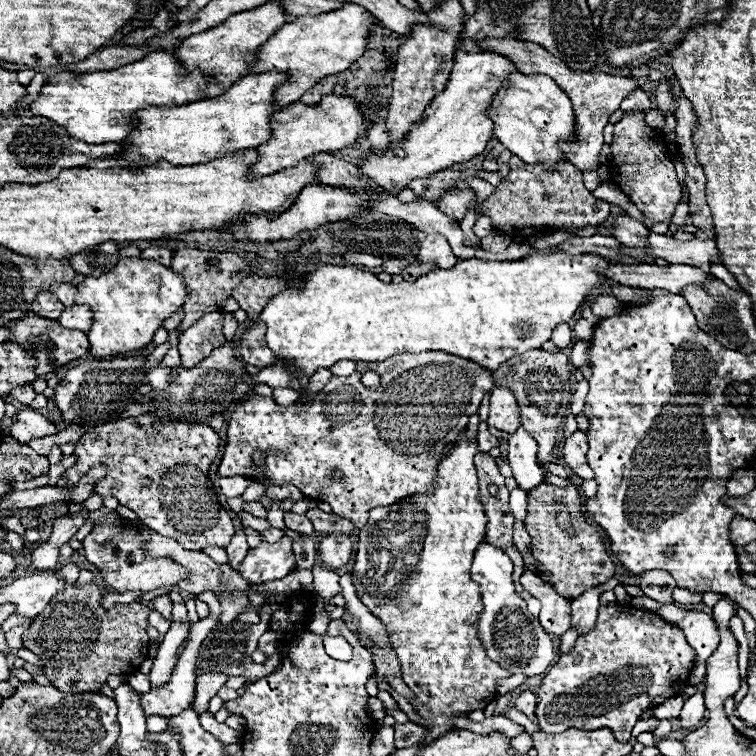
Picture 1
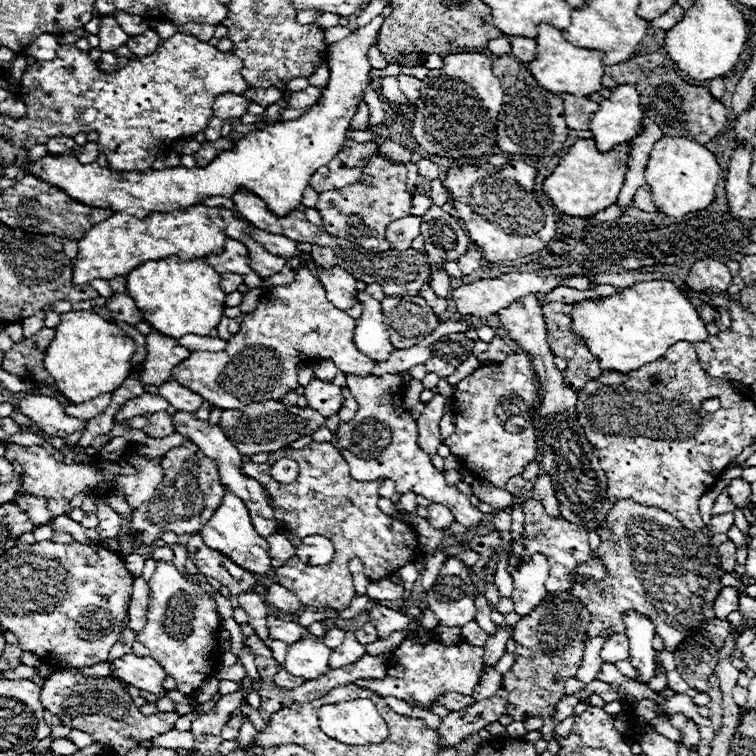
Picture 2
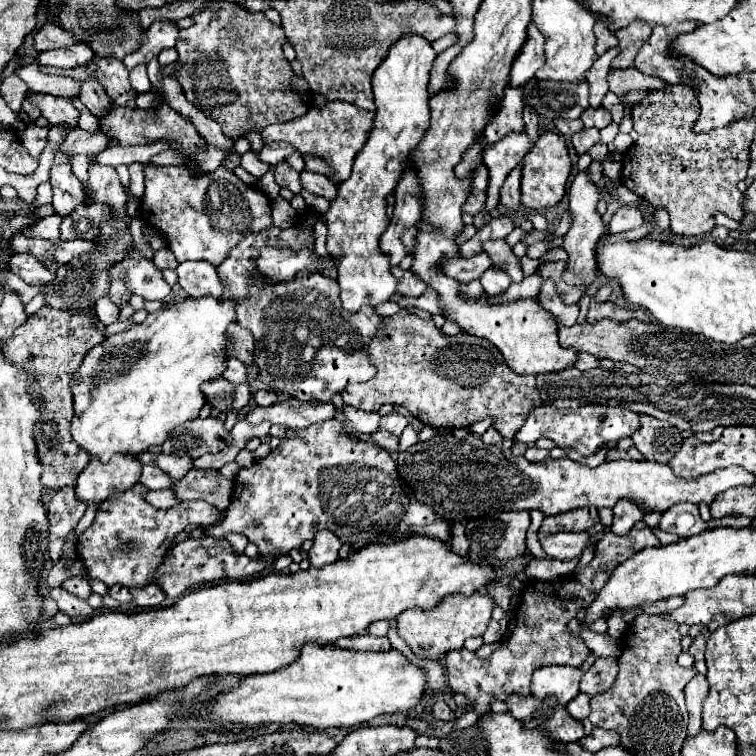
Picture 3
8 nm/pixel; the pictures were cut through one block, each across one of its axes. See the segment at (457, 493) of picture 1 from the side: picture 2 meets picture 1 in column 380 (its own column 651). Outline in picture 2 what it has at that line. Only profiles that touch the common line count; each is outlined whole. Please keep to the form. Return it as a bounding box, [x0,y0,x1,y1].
[568,498,726,652]

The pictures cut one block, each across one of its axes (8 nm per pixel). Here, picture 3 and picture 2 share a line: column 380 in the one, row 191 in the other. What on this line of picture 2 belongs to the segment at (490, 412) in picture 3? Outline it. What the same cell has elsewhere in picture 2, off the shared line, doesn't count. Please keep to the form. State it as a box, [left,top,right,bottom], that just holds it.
[316,156,410,252]

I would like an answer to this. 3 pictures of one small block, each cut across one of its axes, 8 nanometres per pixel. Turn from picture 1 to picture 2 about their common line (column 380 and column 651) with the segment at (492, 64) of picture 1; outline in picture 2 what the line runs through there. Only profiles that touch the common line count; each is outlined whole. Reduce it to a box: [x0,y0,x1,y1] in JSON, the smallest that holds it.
[644,136,720,216]

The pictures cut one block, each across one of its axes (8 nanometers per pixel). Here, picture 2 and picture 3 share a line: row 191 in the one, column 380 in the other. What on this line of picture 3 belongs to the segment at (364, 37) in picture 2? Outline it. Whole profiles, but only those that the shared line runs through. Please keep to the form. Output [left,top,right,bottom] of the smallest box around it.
[326,30,438,312]

